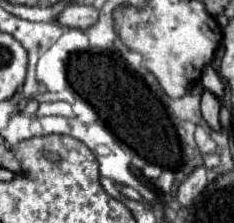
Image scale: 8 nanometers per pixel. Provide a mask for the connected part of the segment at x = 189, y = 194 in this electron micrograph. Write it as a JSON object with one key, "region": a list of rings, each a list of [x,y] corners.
{"region":[[[201,166],[183,184],[179,184],[179,188],[177,188],[177,202],[181,202],[183,206],[191,206],[199,198],[199,194],[207,188],[207,184],[209,184],[207,170]]]}

